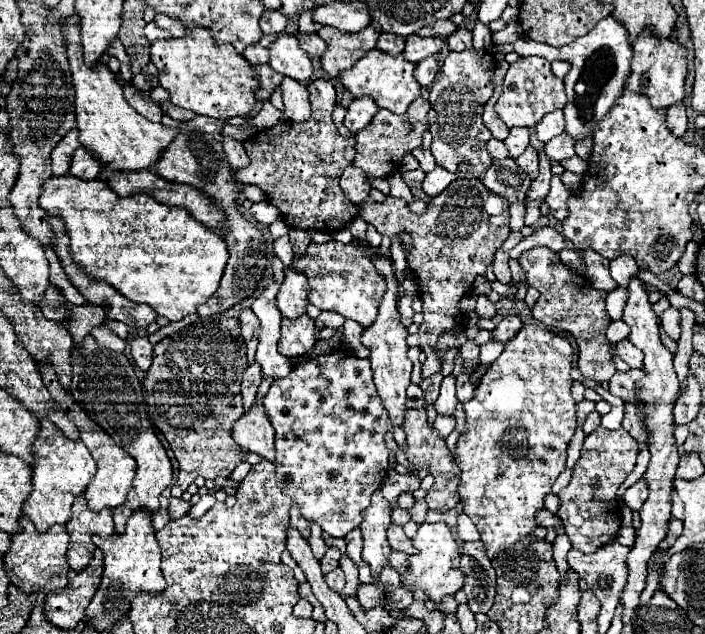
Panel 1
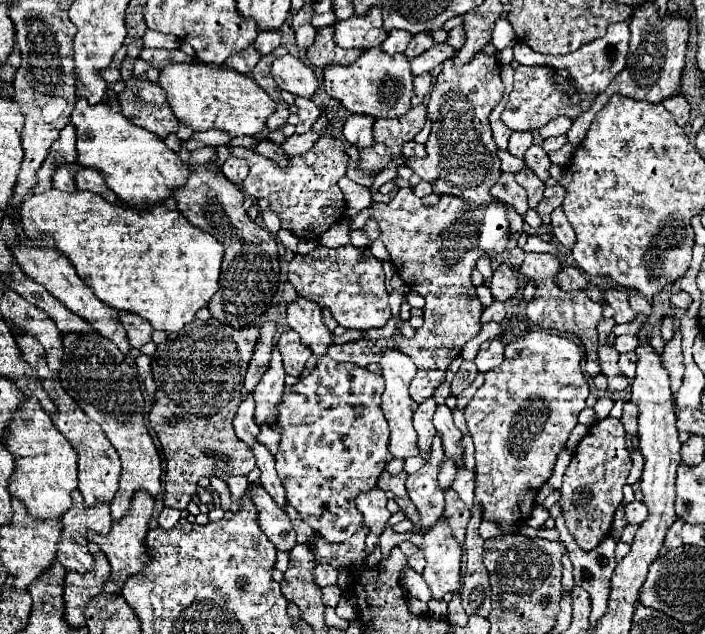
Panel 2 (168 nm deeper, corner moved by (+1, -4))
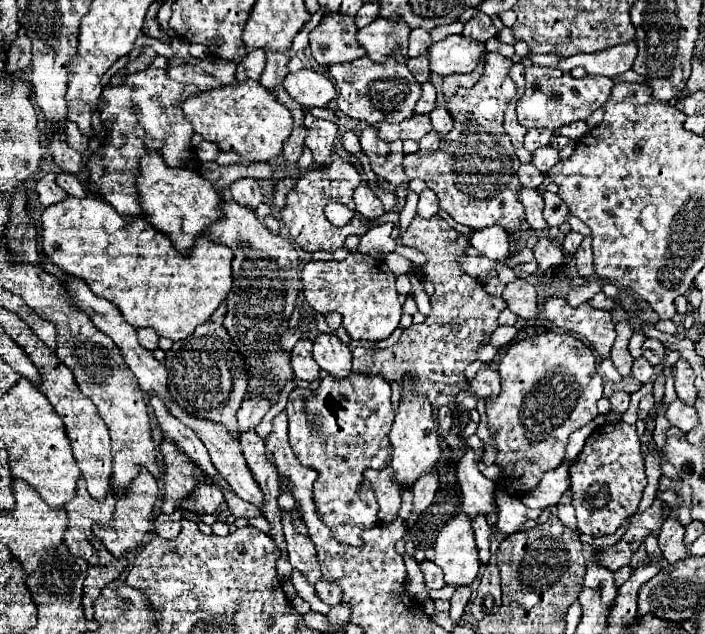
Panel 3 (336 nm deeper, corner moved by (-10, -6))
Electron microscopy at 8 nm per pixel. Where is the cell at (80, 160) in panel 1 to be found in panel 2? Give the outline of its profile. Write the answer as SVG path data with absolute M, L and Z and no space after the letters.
M64 164L64 168L56 168L56 172L52 174L52 184L54 188L58 190L64 190L64 192L76 192L76 186L74 186L74 172L76 172L78 164Z

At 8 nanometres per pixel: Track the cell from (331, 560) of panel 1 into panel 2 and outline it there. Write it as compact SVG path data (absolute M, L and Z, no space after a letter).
M318 564L314 570L312 570L312 578L314 578L314 584L318 588L326 588L326 586L334 586L336 580L338 580L338 572L330 566L330 564Z

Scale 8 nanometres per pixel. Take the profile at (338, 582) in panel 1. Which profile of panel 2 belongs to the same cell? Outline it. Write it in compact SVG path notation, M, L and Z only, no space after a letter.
M328 586L322 590L322 604L336 608L340 602L340 596L342 596L342 590L338 586Z

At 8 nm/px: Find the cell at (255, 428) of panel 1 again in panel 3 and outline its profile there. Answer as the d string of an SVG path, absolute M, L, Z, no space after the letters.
M281 510L281 522L283 522L283 532L285 532L285 542L287 542L287 556L289 562L295 570L303 572L309 584L315 584L321 578L317 556L313 554L313 542L307 536L301 536L295 532L293 522L291 522L291 512Z

